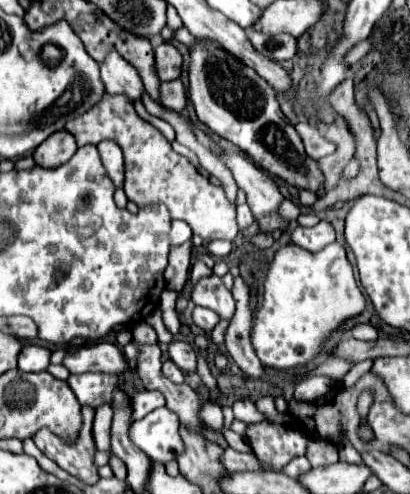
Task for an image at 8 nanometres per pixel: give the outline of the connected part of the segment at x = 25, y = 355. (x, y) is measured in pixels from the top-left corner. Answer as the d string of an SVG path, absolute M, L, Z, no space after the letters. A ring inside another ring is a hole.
M26 344L18 354L18 368L24 372L42 372L50 364L50 348L40 344Z

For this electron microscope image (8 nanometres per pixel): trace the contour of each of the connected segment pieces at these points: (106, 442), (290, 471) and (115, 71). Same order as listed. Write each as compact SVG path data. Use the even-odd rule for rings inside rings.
M110 404L98 406L94 416L94 440L98 450L110 450L110 424L112 424Z
M305 456L296 457L291 460L282 470L282 472L292 478L299 478L302 474L308 472L311 465Z
M110 52L106 56L106 60L100 64L100 74L102 74L102 82L104 82L108 94L126 96L132 104L136 100L142 100L144 84L140 82L136 68L132 64L124 62L124 58L120 58L120 54Z

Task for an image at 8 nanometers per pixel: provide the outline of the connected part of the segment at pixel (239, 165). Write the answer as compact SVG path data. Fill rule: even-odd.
M222 150L220 160L232 170L238 188L246 192L248 206L254 214L254 220L258 222L258 228L262 232L288 230L290 220L282 218L278 212L278 206L284 200L284 196L280 194L276 182L272 182L272 178L252 160L230 150Z

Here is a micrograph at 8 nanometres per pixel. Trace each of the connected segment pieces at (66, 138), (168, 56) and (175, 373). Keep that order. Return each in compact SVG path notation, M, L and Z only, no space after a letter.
M60 130L56 134L50 134L36 150L34 150L34 160L42 168L56 168L72 158L76 152L76 140L72 138L70 132Z
M162 42L154 50L156 54L156 74L161 82L176 80L182 72L182 54L168 42Z
M168 360L168 362L162 364L162 374L164 374L168 380L176 382L176 384L182 384L182 382L184 382L184 372L182 372L172 360Z

